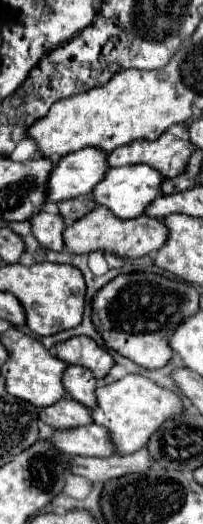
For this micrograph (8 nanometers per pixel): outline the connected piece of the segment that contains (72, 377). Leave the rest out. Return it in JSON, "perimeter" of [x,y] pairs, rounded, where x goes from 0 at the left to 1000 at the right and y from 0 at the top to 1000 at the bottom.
{"perimeter":[[[325,698],[305,714],[305,733],[325,752],[345,752],[374,767],[443,779],[463,775],[463,744],[473,744],[473,721],[433,714],[424,702],[394,698]]]}

